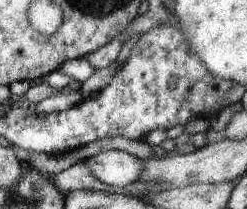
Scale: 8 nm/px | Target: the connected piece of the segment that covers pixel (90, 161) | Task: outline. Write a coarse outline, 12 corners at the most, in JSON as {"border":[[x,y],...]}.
{"border":[[121,150],[87,158],[89,173],[119,188],[139,181],[143,159]]}

